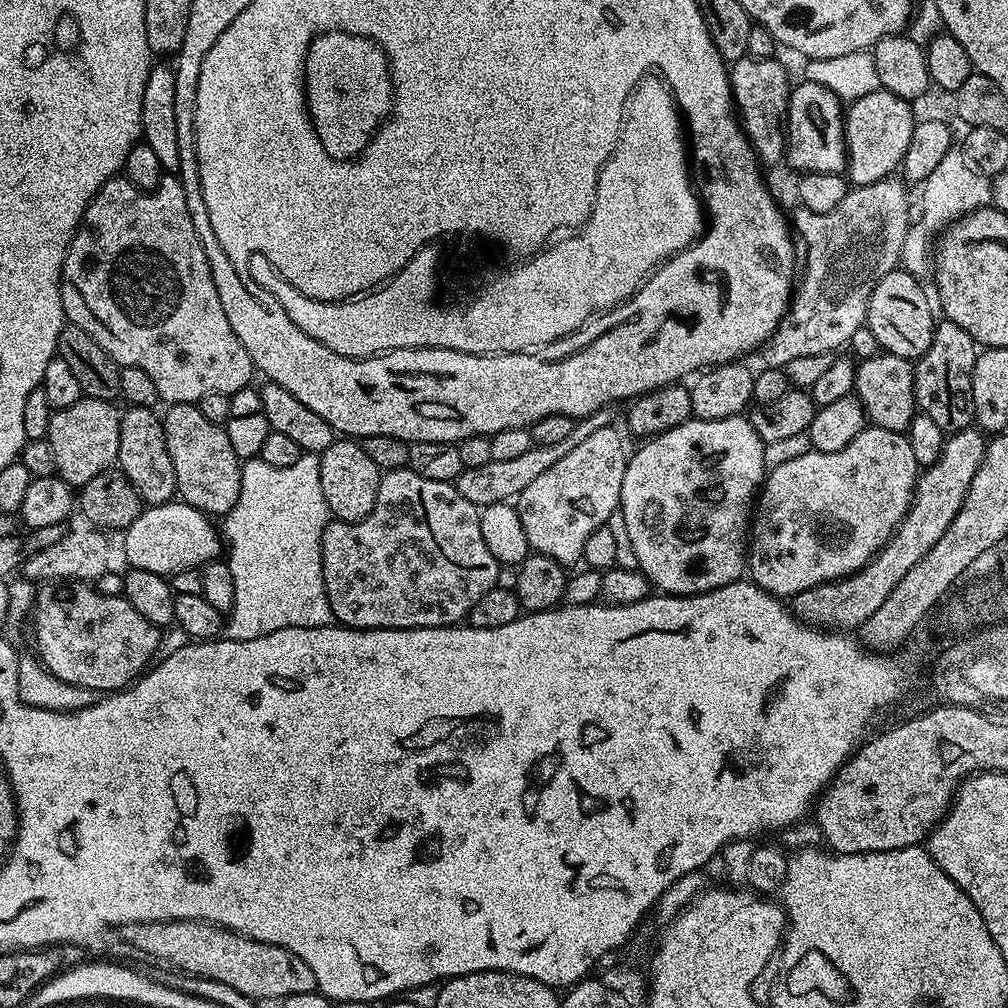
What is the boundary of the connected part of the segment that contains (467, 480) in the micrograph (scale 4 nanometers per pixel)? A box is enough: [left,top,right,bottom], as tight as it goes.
[454,408,614,509]

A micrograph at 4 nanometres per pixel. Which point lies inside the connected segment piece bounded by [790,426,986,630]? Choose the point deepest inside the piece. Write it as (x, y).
(941, 487)

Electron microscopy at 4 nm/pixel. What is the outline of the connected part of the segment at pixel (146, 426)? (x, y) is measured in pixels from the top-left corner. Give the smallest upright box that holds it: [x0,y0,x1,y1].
[116,407,177,505]

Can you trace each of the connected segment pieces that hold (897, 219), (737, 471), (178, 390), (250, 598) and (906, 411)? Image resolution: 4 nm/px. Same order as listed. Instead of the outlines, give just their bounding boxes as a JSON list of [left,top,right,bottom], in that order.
[[762,178,910,369],[619,415,766,596],[60,175,253,405],[222,454,334,640],[854,350,918,433]]

